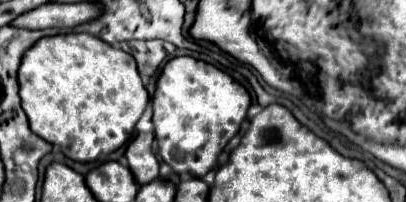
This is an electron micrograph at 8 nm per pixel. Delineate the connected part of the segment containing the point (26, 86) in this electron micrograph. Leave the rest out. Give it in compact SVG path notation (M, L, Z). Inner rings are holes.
M64 34L38 40L24 54L18 72L22 108L30 120L30 130L42 140L58 144L64 156L76 162L100 160L126 144L148 104L148 92L142 86L132 56L88 34Z

